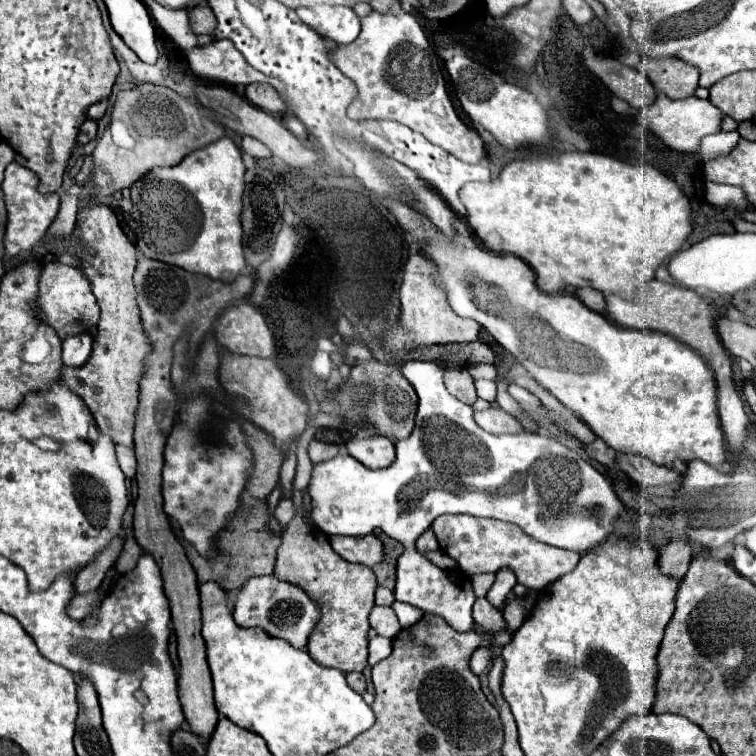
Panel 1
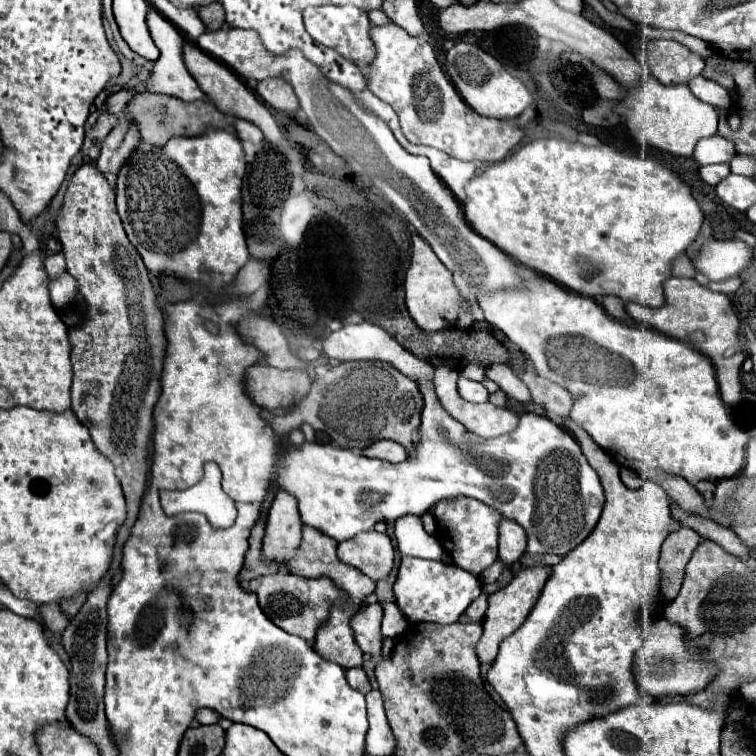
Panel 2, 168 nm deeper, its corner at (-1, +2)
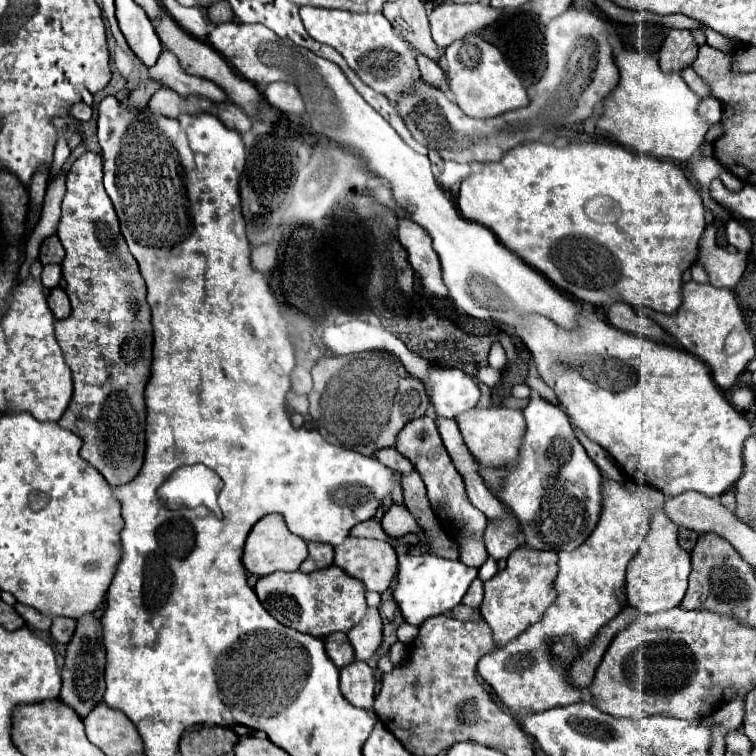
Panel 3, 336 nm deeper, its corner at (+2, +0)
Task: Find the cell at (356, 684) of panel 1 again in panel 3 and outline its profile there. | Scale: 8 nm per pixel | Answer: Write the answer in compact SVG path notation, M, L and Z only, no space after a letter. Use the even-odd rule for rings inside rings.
M352 662L340 670L340 690L358 708L374 704L374 674L366 662Z

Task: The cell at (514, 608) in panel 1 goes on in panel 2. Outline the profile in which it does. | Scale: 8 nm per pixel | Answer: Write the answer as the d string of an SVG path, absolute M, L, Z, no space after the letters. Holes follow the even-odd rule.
M547 564L521 566L519 572L513 576L513 580L505 588L489 594L489 598L487 598L489 608L487 608L485 618L483 618L483 636L477 644L477 656L481 662L491 664L497 656L499 644L509 636L509 632L513 634L527 620L527 616L529 616L531 608L535 606L535 602L539 600L539 594L541 594L549 576L551 576L551 566L547 566Z

